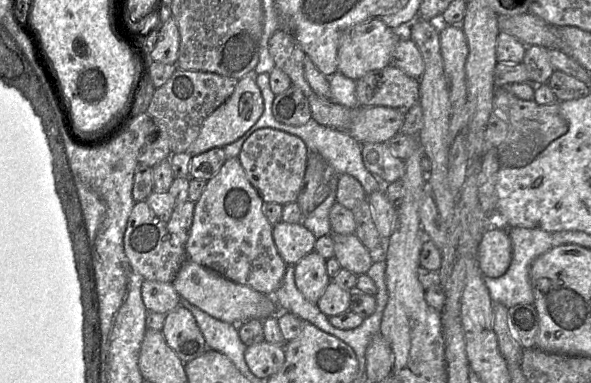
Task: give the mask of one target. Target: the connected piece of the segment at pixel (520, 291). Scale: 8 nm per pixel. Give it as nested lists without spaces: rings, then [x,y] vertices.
[[[526,227],[508,228],[508,232],[512,243],[511,264],[506,273],[501,277],[491,278],[484,275],[484,283],[494,304],[502,304],[507,308],[517,304],[533,304],[534,295],[530,283],[530,267],[537,257],[557,246],[554,244],[553,233]]]

